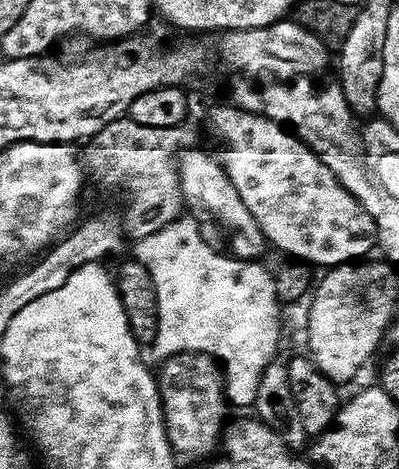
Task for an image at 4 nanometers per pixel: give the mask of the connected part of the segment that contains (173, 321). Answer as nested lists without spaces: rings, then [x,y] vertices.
[[[181,217],[175,219],[170,225],[166,225],[162,229],[158,229],[158,233],[154,233],[150,237],[142,237],[135,240],[134,257],[142,265],[146,265],[146,269],[150,269],[150,277],[154,277],[154,285],[156,286],[156,296],[158,297],[158,333],[156,334],[155,343],[151,344],[150,351],[156,358],[156,361],[169,359],[171,355],[183,355],[185,353],[199,353],[202,355],[210,355],[217,360],[222,368],[224,377],[224,390],[226,399],[229,404],[232,403],[236,407],[251,408],[256,401],[258,393],[258,381],[262,381],[262,373],[267,369],[269,363],[277,358],[276,346],[280,343],[280,310],[282,304],[276,297],[274,289],[274,275],[271,270],[267,271],[263,267],[263,262],[253,261],[250,259],[237,259],[231,254],[223,253],[219,255],[210,244],[204,240],[204,235],[200,232],[200,227],[192,219]]]

